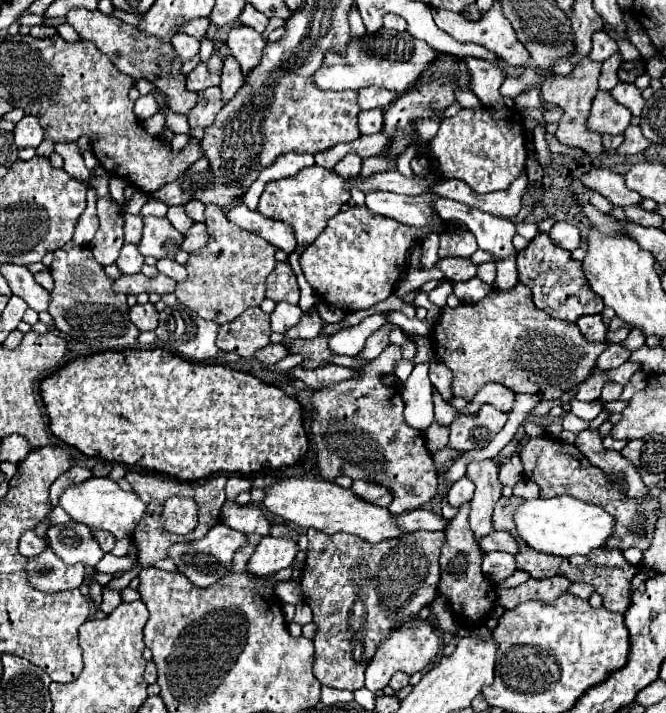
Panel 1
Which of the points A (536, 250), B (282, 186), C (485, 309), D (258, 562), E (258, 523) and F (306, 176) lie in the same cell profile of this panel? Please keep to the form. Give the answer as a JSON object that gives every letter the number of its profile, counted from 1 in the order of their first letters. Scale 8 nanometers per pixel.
{"A":1,"B":2,"C":3,"D":4,"E":5,"F":2}

